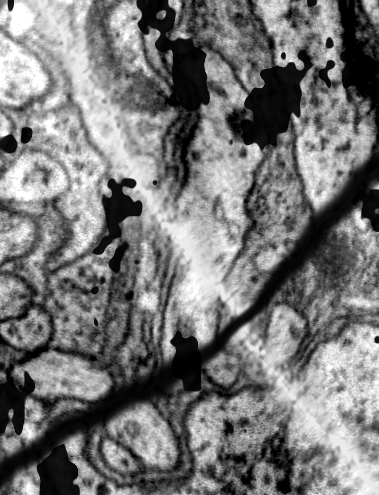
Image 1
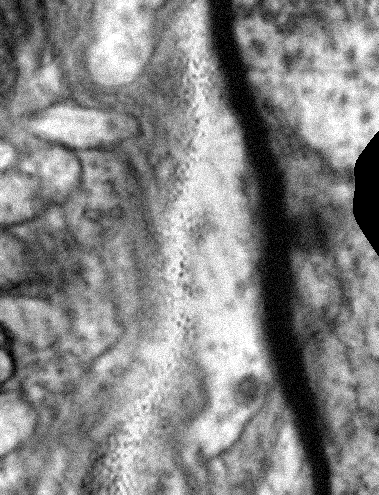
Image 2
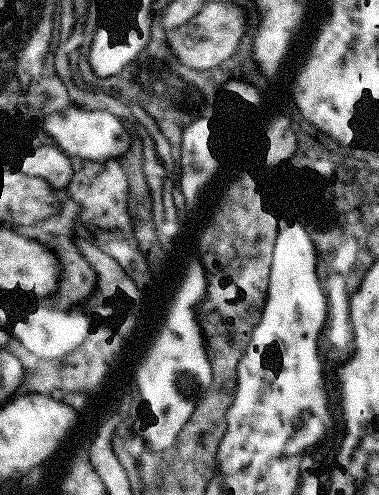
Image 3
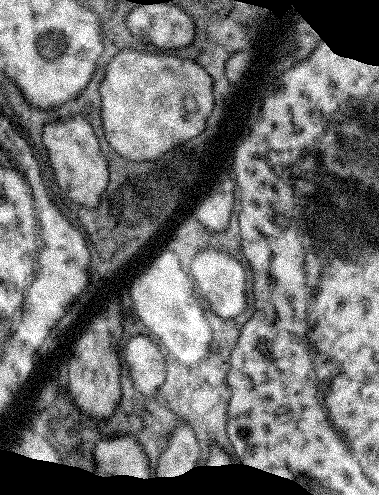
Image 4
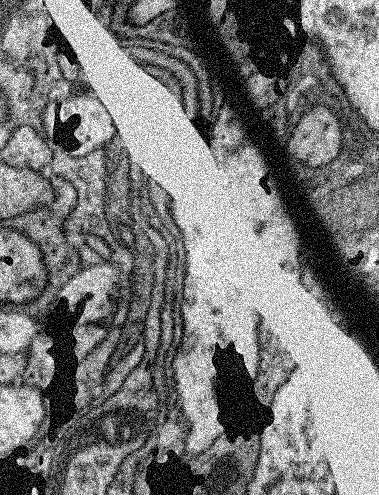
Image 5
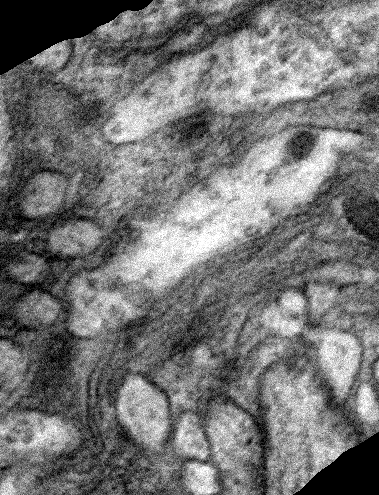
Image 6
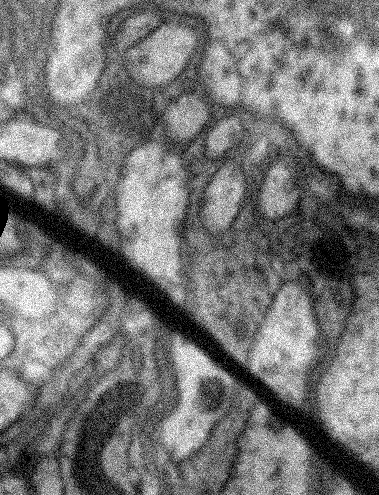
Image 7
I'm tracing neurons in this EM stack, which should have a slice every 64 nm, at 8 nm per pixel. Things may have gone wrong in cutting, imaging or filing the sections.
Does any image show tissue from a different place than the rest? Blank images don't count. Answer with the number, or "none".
4

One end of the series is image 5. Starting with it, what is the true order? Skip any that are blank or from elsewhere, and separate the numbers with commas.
5, 6, 3, 1, 2, 7

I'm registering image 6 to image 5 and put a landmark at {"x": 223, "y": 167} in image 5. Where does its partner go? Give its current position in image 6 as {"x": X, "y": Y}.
{"x": 147, "y": 286}

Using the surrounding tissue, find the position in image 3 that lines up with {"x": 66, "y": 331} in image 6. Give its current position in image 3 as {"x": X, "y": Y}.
{"x": 206, "y": 111}

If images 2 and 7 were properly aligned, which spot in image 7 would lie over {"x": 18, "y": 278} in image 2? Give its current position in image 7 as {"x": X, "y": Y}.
{"x": 19, "y": 250}

